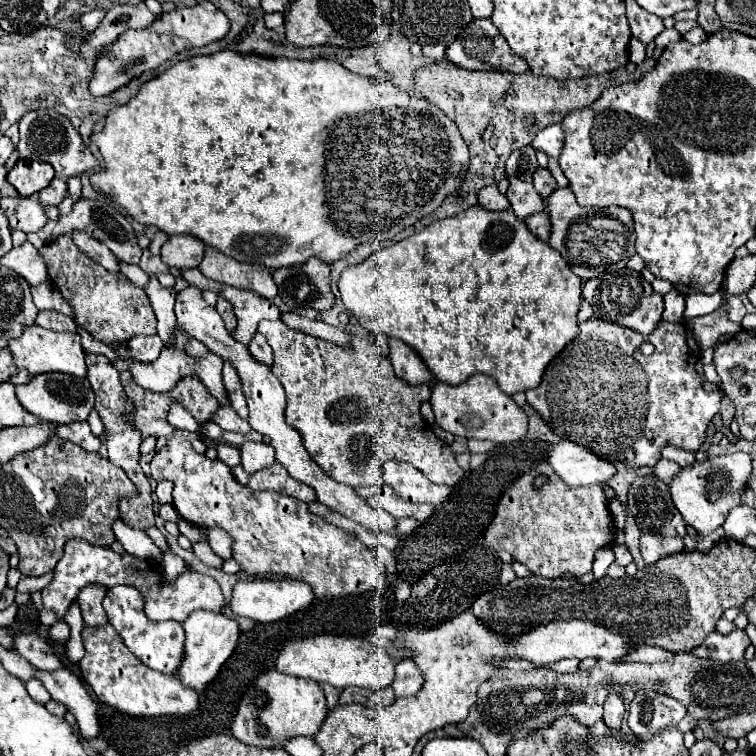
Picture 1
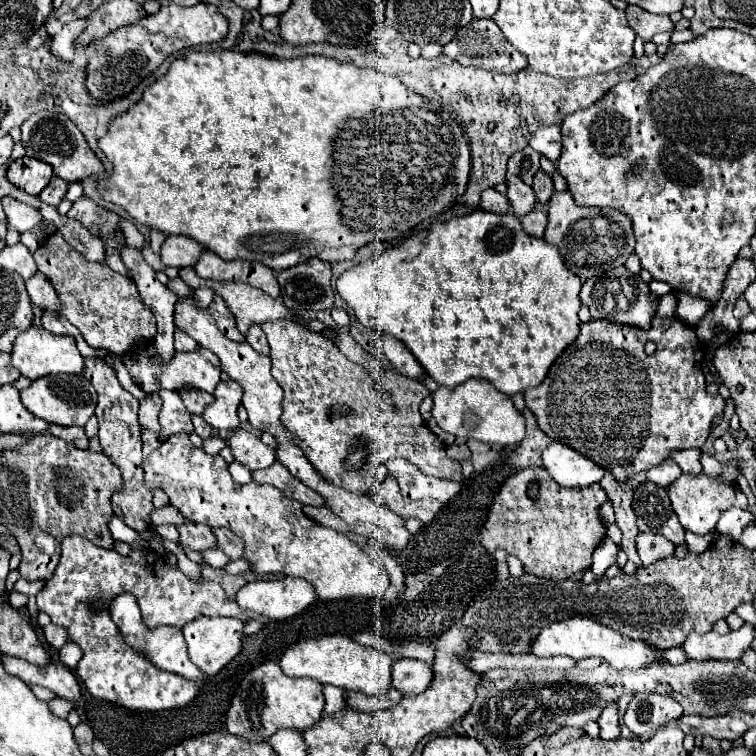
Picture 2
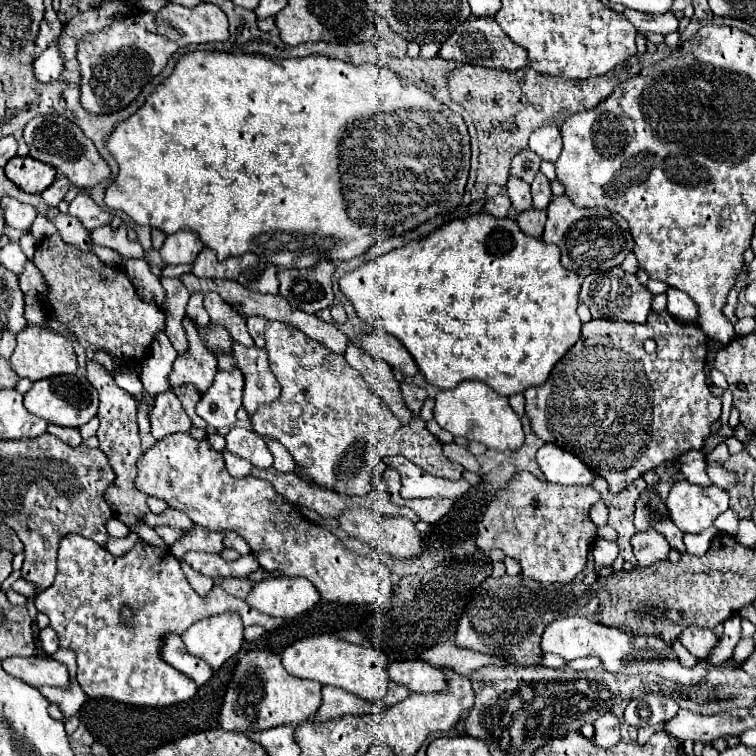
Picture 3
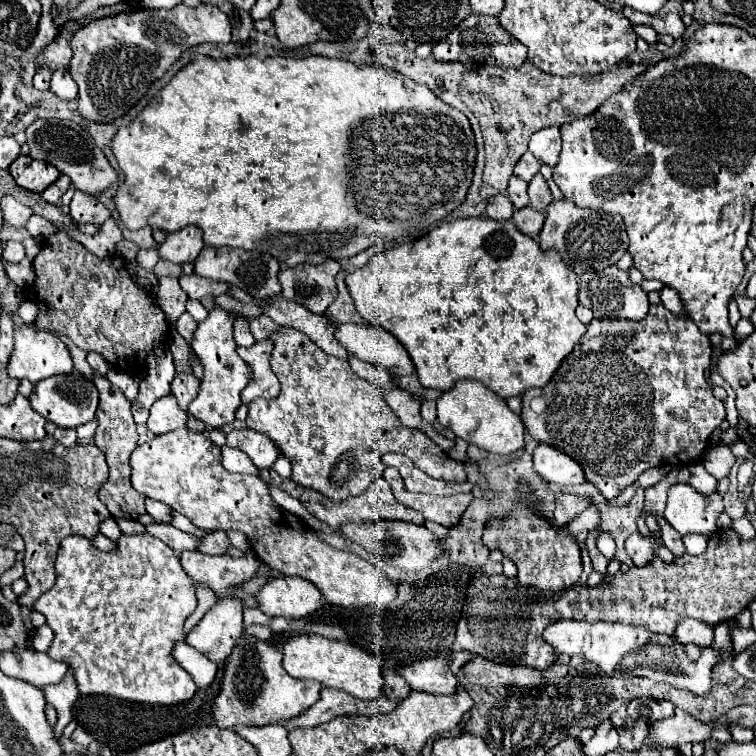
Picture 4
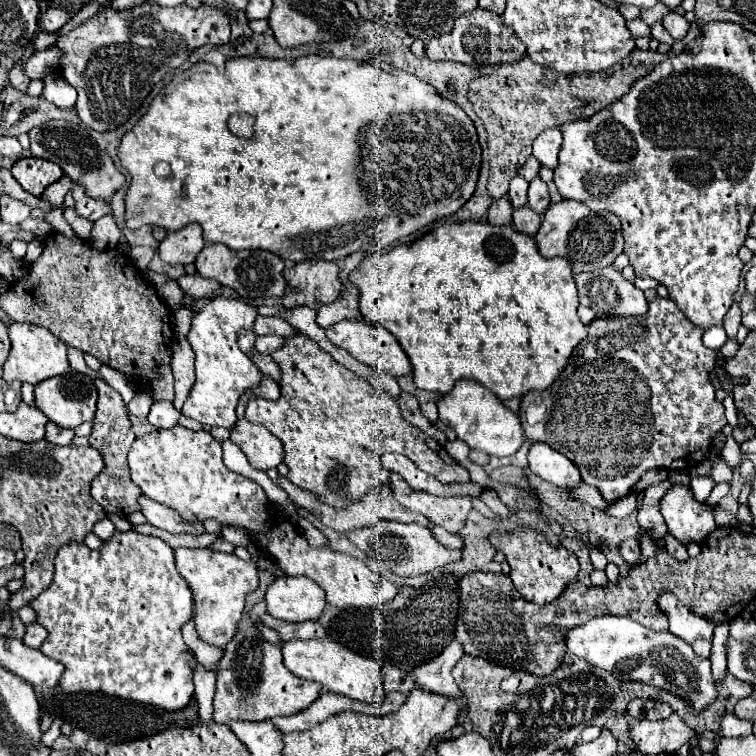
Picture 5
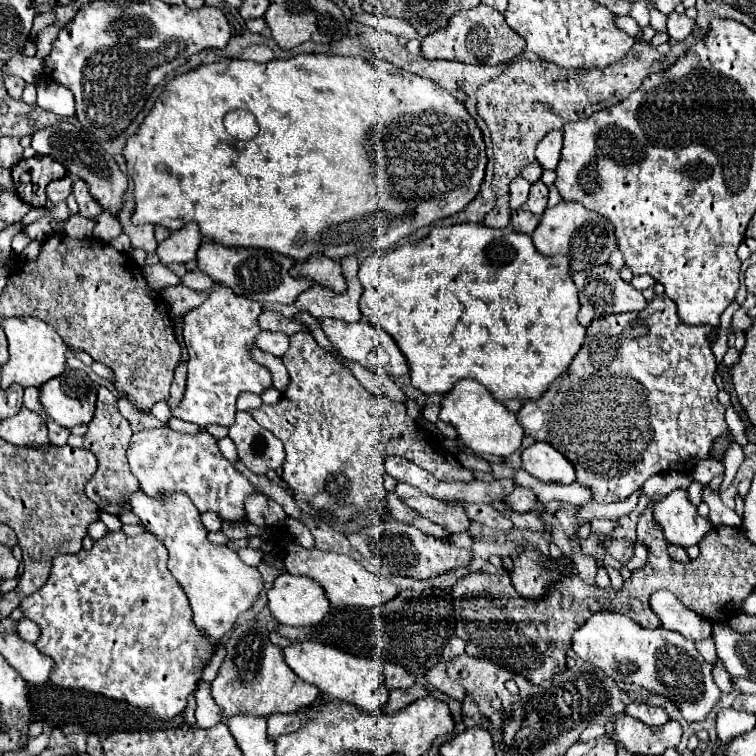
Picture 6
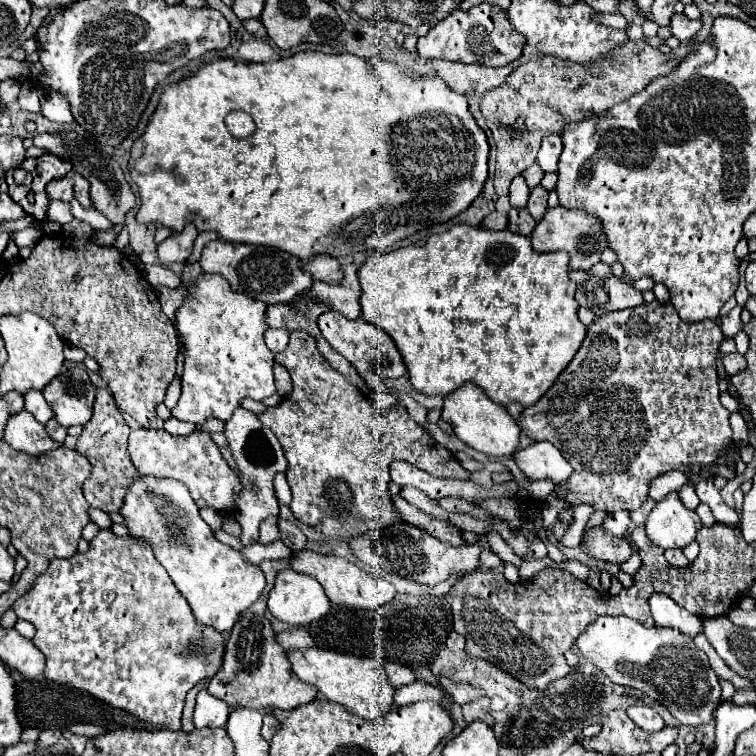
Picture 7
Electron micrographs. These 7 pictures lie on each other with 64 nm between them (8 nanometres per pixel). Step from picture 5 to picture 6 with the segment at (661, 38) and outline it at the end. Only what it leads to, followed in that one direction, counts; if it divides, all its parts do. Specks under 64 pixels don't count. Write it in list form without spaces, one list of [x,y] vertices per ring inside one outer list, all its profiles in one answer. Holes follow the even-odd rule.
[[[656,9],[650,10],[650,26],[654,28],[654,32],[666,32],[666,21],[667,17]]]

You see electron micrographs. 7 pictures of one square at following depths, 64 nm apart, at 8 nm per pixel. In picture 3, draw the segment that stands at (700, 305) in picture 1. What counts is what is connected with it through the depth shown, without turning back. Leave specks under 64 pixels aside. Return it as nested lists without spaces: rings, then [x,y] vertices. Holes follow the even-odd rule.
[[[670,288],[666,296],[668,296],[668,312],[672,316],[676,316],[680,322],[692,322],[692,324],[698,322],[698,306],[694,300],[690,300],[688,294]]]

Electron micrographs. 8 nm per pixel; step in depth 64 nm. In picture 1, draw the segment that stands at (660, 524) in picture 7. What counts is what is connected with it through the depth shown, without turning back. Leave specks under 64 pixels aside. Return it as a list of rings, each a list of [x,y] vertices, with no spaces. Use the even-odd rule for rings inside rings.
[[[746,452],[712,456],[704,462],[694,462],[680,470],[670,482],[672,500],[682,514],[684,522],[692,526],[698,534],[710,534],[726,522],[726,516],[732,508],[742,504],[742,496],[748,490],[752,474],[752,456]]]

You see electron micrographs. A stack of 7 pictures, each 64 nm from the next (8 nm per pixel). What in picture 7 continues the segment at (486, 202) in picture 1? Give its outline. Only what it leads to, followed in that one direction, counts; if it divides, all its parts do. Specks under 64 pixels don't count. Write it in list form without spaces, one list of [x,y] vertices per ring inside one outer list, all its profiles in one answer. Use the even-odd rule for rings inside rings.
[[[494,210],[482,220],[482,226],[488,230],[504,230],[508,226],[508,214]]]

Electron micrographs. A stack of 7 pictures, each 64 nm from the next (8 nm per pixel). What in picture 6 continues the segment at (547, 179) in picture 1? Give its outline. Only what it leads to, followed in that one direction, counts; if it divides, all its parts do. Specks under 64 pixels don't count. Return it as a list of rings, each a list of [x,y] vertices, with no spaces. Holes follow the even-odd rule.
[[[538,180],[530,188],[530,196],[528,196],[526,206],[528,206],[530,212],[534,212],[540,218],[544,214],[544,210],[546,210],[546,204],[548,204],[548,188],[546,188],[546,184],[542,180]]]

